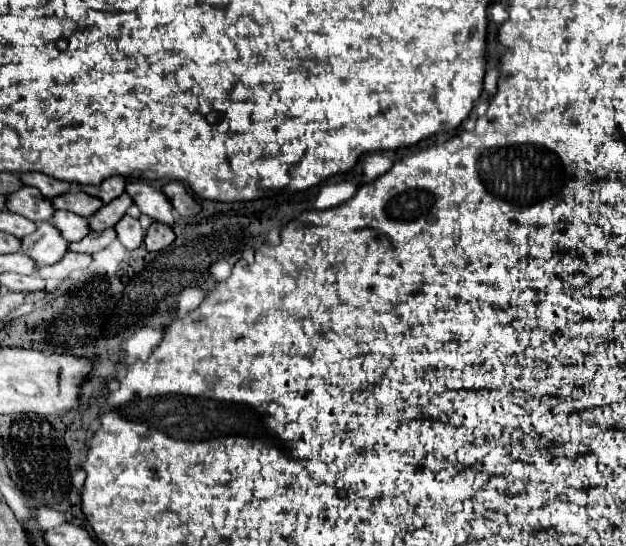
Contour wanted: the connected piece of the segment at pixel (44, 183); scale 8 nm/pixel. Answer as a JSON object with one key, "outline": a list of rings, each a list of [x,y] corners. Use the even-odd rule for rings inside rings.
{"outline":[[[22,173],[20,181],[28,187],[36,187],[44,197],[56,197],[58,193],[66,193],[70,191],[70,183],[68,181],[58,181],[54,177],[48,177],[44,173]]]}

